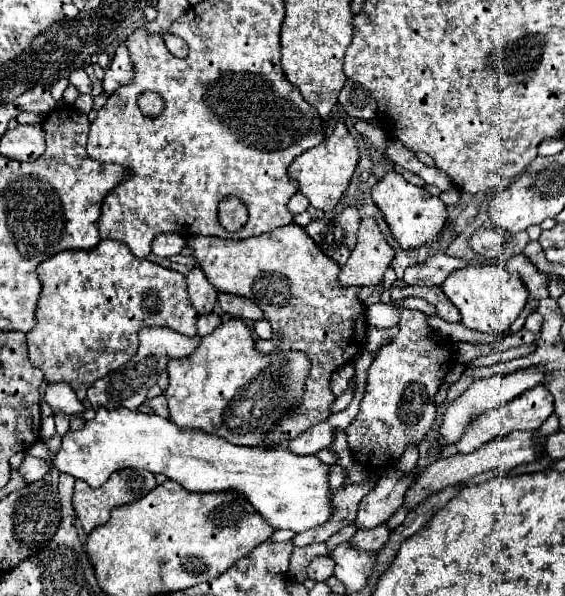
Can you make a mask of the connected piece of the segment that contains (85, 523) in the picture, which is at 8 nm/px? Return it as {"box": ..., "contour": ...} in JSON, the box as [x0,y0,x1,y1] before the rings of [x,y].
{"box":[73,468,157,534],"contour":[[[125,468],[121,472],[115,472],[105,482],[105,486],[101,486],[101,488],[89,488],[83,480],[77,480],[75,482],[75,492],[73,492],[73,508],[77,512],[77,518],[79,518],[85,534],[89,534],[93,528],[103,526],[103,524],[109,522],[109,516],[111,516],[113,508],[123,506],[123,504],[131,504],[131,502],[143,498],[155,486],[157,484],[155,484],[153,474],[147,472],[147,470],[139,470],[139,468]]]}

